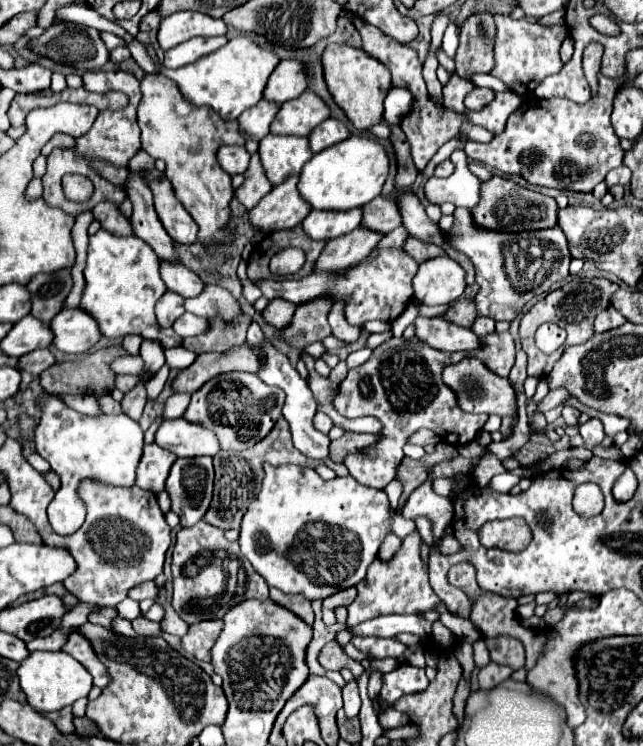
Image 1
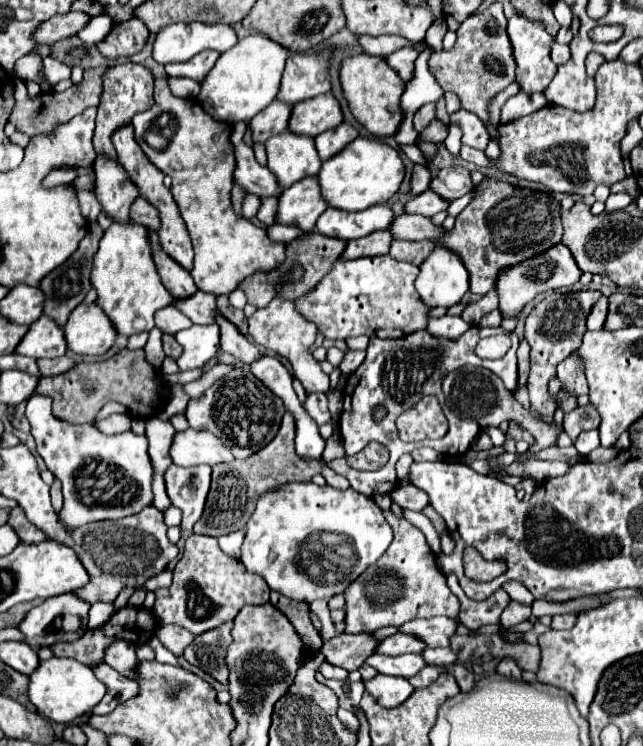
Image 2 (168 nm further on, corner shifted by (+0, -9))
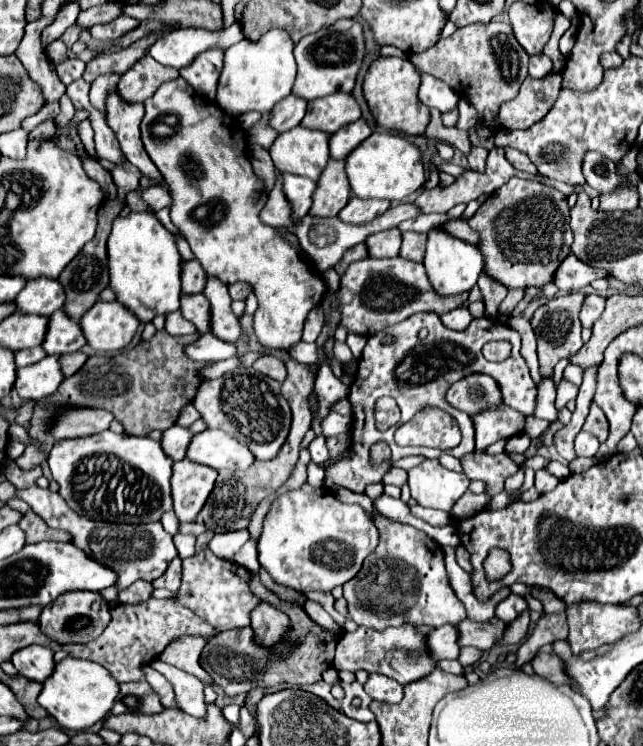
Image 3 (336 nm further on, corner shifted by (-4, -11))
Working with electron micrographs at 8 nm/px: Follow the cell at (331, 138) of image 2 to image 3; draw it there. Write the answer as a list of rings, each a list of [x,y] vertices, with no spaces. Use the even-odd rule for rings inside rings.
[[[359,118],[353,124],[347,124],[345,128],[337,130],[329,140],[331,158],[335,158],[335,160],[347,158],[365,138],[371,136],[371,132],[373,130],[369,128],[369,124],[363,118]]]

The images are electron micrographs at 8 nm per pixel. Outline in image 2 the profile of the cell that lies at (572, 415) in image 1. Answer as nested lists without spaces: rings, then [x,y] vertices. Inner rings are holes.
[[[591,404],[587,406],[577,406],[577,410],[565,414],[565,432],[567,436],[575,442],[577,436],[585,430],[593,430],[599,426],[599,414],[597,410],[593,410]]]

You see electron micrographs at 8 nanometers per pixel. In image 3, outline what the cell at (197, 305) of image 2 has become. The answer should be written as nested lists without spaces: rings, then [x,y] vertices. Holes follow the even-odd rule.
[[[209,278],[205,296],[211,302],[211,328],[213,334],[225,342],[237,342],[241,336],[241,326],[239,318],[231,312],[231,296],[229,296],[229,286],[221,282],[219,278]]]

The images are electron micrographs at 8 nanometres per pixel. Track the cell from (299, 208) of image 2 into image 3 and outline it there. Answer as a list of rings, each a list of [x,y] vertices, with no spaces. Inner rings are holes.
[[[329,158],[313,196],[313,216],[337,216],[351,198],[351,186],[345,174],[345,160]]]

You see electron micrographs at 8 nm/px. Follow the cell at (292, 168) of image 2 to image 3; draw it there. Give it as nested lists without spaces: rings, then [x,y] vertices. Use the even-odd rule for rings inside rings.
[[[295,126],[277,136],[269,148],[273,164],[285,174],[307,176],[319,180],[329,160],[329,134]]]

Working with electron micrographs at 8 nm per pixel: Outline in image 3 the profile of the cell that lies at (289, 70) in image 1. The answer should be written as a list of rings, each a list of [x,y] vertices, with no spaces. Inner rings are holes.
[[[341,18],[333,22],[329,28],[321,28],[315,34],[307,34],[295,46],[295,60],[299,72],[293,86],[293,94],[305,100],[315,100],[335,92],[351,92],[357,82],[357,74],[363,66],[363,58],[365,58],[363,26],[353,18]]]

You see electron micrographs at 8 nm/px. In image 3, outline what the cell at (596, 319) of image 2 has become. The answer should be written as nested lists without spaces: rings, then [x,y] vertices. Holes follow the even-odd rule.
[[[589,294],[585,296],[585,302],[581,306],[581,312],[579,312],[579,320],[581,320],[581,326],[583,328],[591,328],[593,322],[601,316],[605,308],[605,298],[599,296],[599,294]]]

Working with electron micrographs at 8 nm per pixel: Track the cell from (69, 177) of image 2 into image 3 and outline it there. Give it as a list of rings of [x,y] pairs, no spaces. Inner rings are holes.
[[[88,119],[82,121],[78,125],[78,134],[79,137],[84,144],[84,148],[86,153],[93,158],[93,160],[98,160],[95,147],[94,147],[94,132],[93,129],[91,128],[90,121]]]

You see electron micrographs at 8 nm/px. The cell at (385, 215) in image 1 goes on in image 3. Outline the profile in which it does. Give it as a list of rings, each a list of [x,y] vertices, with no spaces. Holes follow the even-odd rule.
[[[453,220],[453,222],[445,224],[443,228],[447,232],[453,232],[453,236],[457,236],[457,238],[469,242],[469,244],[479,244],[479,240],[481,240],[479,234],[473,228],[469,228],[469,224],[465,220]]]

